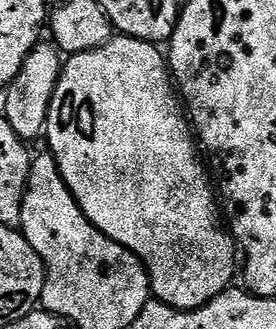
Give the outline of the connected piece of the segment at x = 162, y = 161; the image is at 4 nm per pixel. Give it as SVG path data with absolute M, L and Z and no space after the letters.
M115 35L110 41L106 41L100 49L70 54L64 60L63 70L59 73L57 87L53 91L53 97L49 103L45 145L57 159L57 167L61 171L73 199L79 204L83 214L93 223L93 227L97 227L105 235L109 235L109 239L121 243L121 247L133 251L143 260L143 265L147 268L147 274L151 280L151 292L154 300L163 301L174 309L200 309L203 305L208 305L217 295L224 293L234 282L231 281L234 277L236 280L237 246L230 232L225 231L221 224L221 213L217 208L217 193L213 188L212 178L205 165L205 170L203 170L202 163L195 158L197 141L193 136L192 126L185 116L184 106L173 88L173 78L164 50L158 44L142 41L136 37Z

